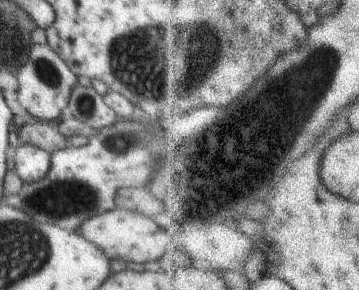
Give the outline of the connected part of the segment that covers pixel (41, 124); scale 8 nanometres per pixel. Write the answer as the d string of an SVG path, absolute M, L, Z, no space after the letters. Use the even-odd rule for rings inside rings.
M46 121L33 122L25 124L17 130L19 144L29 144L40 147L42 150L52 154L53 152L65 149L70 142L63 137L58 128L53 127Z

